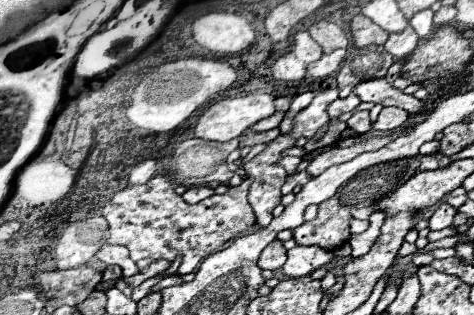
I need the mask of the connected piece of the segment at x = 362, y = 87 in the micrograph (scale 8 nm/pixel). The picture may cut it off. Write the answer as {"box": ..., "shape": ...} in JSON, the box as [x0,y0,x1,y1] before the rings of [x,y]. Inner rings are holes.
{"box":[353,78,427,114],"shape":[[[375,78],[375,80],[365,80],[355,86],[353,90],[361,102],[373,102],[373,104],[383,104],[383,106],[397,106],[407,110],[409,114],[423,114],[427,108],[421,100],[403,94],[401,90],[393,88],[385,78]]]}

